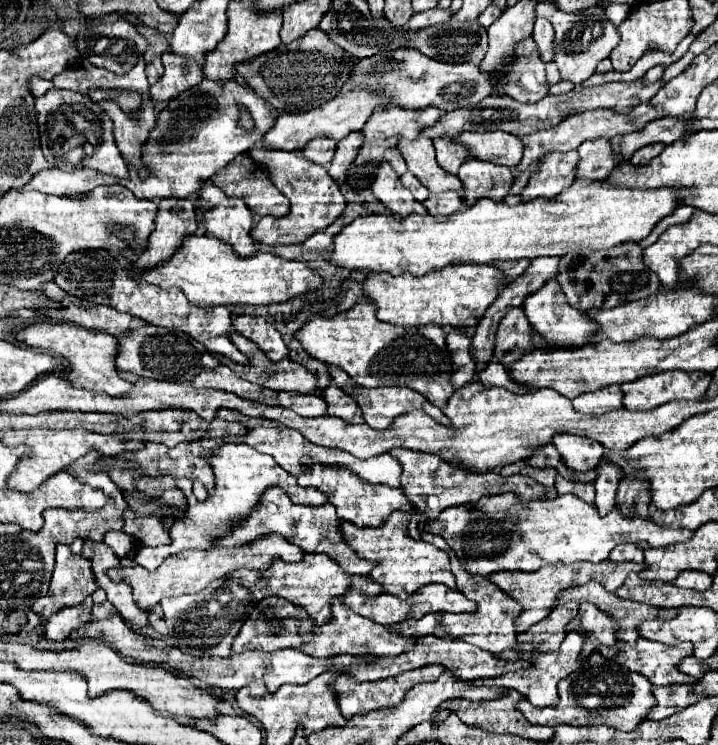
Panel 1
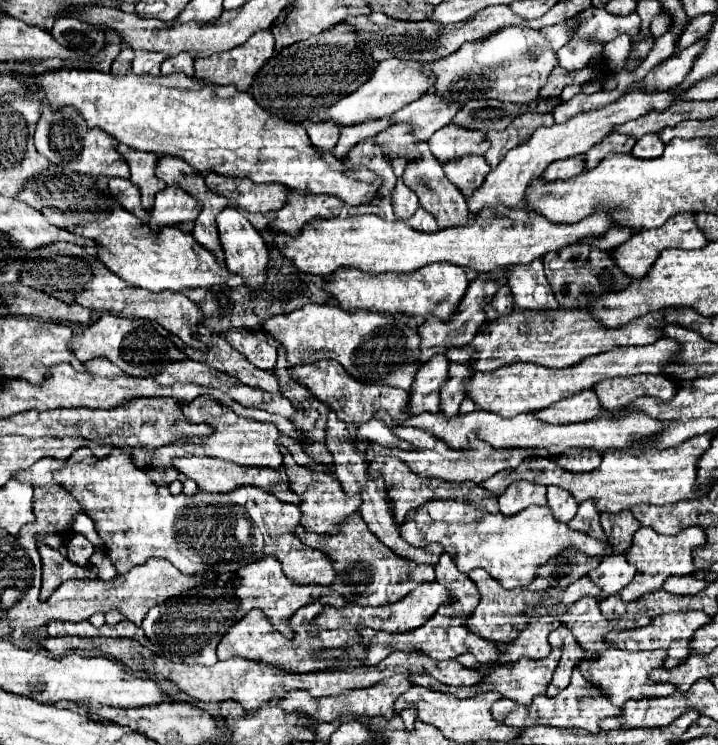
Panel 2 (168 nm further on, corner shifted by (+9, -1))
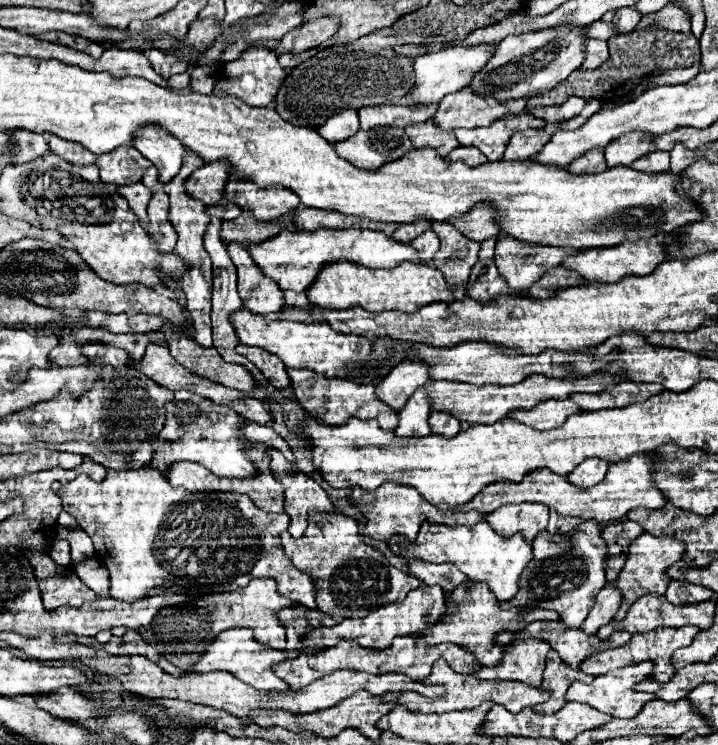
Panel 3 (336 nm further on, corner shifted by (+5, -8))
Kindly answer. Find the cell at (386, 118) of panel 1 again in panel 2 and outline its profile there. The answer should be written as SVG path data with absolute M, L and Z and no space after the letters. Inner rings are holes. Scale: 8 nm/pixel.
M426 93L424 97L412 101L404 109L392 115L394 123L412 123L416 129L416 137L420 141L428 141L434 131L448 125L454 115L462 109L462 103L448 103L436 93Z

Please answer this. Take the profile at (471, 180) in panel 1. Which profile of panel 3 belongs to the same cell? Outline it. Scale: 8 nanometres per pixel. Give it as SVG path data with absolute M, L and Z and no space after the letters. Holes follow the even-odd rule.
M456 148L450 152L448 156L450 162L456 162L456 160L462 160L464 164L468 166L482 166L488 162L488 158L484 154L480 154L476 148Z

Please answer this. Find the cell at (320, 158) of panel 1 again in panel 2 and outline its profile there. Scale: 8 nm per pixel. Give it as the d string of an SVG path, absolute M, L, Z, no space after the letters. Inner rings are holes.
M328 119L310 123L306 131L310 135L310 141L318 149L324 149L324 151L334 149L338 143L338 137L340 137L340 125L336 125L336 121L328 121Z

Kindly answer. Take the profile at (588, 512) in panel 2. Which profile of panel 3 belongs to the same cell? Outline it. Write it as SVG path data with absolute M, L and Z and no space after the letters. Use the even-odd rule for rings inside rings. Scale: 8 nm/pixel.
M584 520L572 532L554 538L548 532L540 532L532 542L534 560L520 578L520 590L512 600L502 602L502 608L518 606L556 610L566 626L578 628L588 616L596 592L606 584L608 546L600 534L602 530L594 520Z

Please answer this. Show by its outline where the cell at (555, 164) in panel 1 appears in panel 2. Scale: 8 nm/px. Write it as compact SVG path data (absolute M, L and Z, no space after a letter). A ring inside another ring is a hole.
M574 155L568 159L554 161L546 171L544 179L554 181L554 179L570 179L574 175L580 175L584 171L584 155Z

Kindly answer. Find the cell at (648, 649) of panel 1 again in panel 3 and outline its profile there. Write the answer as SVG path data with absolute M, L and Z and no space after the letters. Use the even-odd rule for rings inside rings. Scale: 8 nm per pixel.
M646 660L646 662L630 664L630 666L618 668L618 670L614 670L614 672L596 676L592 684L574 682L574 684L568 688L566 700L588 702L588 704L592 704L592 708L602 710L602 712L608 712L608 714L612 714L614 718L632 718L632 716L636 716L636 714L640 712L640 708L644 706L644 702L656 698L656 696L652 696L652 694L644 694L644 692L636 692L636 690L634 690L634 686L636 686L638 682L642 682L644 678L648 678L648 676L652 674L652 668L654 668L654 664L652 664L650 660Z

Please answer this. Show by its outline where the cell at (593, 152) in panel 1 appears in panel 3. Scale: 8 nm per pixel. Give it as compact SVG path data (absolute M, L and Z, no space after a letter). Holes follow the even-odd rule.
M632 132L632 134L624 134L618 140L612 140L612 144L608 144L608 148L604 150L606 154L606 164L610 166L630 166L636 158L654 152L656 148L652 146L652 136L644 134L644 132Z

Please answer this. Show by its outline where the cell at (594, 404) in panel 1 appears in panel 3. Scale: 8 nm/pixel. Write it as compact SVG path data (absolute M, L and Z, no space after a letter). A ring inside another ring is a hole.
M566 398L566 400L546 400L544 404L538 404L536 408L530 410L516 410L512 412L510 418L534 430L552 430L562 426L568 416L580 412L582 412L580 406L572 398Z

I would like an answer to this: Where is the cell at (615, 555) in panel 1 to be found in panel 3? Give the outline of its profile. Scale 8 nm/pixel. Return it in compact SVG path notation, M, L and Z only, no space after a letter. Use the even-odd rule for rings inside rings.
M616 582L606 584L596 594L592 612L588 612L588 620L584 620L584 624L580 628L586 630L588 634L596 634L600 626L608 624L614 618L614 612L620 608L620 604L622 604L622 592L616 586Z

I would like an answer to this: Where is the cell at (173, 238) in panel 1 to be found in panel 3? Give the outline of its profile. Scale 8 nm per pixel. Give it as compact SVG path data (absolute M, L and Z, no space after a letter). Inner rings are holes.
M224 162L204 164L196 168L196 172L192 172L184 188L186 188L186 194L190 194L192 198L202 200L206 206L214 206L220 202L224 184L228 178L230 178L230 170Z

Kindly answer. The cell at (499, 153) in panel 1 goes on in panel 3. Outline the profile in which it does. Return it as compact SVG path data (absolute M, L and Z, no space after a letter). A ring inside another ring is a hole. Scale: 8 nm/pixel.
M534 128L526 132L516 132L512 140L506 144L506 152L502 160L514 162L514 160L528 160L536 152L542 150L542 144L546 144L550 134L544 132L544 128Z

